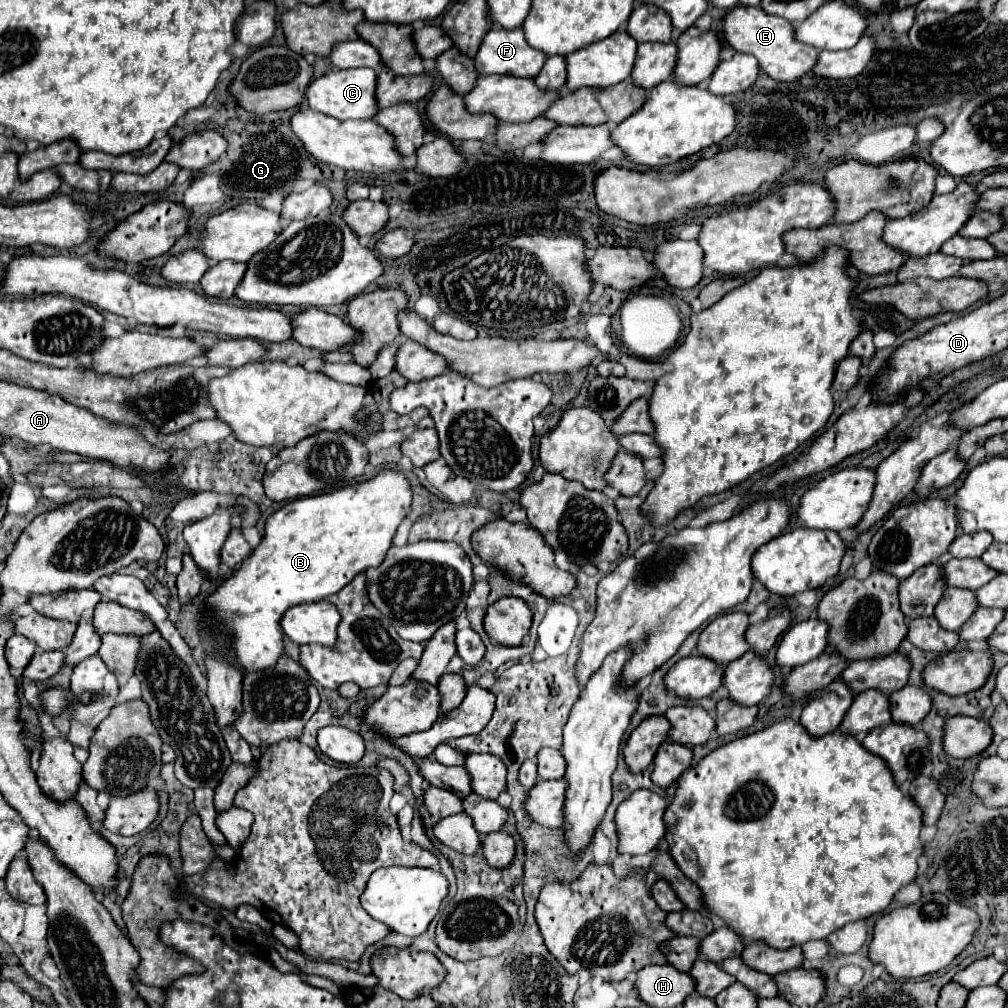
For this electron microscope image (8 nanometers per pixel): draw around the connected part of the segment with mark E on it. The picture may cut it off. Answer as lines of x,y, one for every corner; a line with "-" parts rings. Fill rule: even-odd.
739,6
729,12
723,20
723,36
727,44
733,46
737,52
753,54
759,60
761,70
781,82
795,82
805,74
811,74
819,58
819,50
815,46
797,42
795,28
791,22
781,16
771,16
753,6

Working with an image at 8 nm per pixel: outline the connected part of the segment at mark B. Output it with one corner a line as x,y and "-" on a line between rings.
381,470
371,480
343,486
321,496
297,498
269,516
263,542
241,564
241,568
235,570
235,574
207,598
207,606
213,612
211,622
223,628
233,638
233,652
239,666
243,670
265,670
269,666
275,666
279,656
283,654
283,632
279,620
289,606
325,600
365,568
379,566
393,542
399,524
411,508
411,498
411,484
403,472

